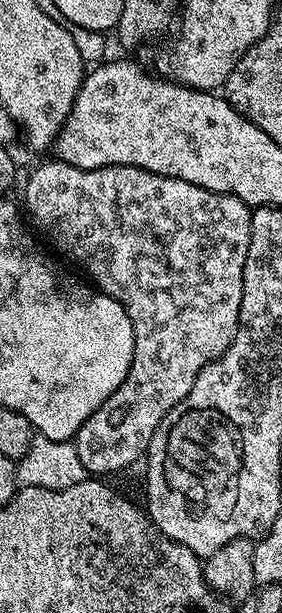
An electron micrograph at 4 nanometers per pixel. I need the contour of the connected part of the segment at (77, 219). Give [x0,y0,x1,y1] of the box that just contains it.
[23,160,252,476]

